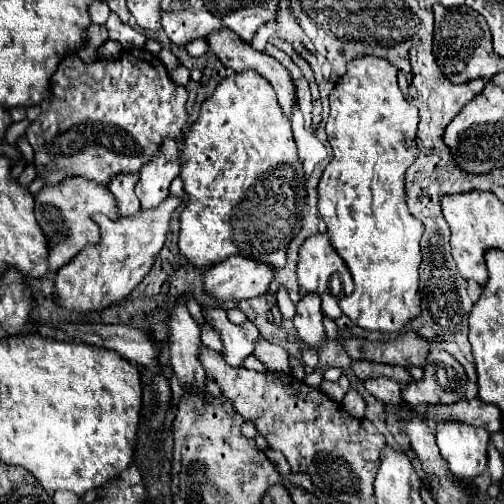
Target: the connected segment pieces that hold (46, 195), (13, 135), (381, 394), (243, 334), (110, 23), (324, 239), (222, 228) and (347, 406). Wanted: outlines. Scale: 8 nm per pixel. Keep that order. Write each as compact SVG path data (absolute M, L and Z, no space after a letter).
M67 177L59 185L43 187L35 197L35 215L37 223L43 229L43 233L49 239L49 267L51 273L63 267L67 261L71 261L87 243L99 241L99 227L91 223L91 215L103 213L109 219L117 219L119 211L115 205L115 197L111 191L95 181L89 181L85 177Z
M23 119L23 121L19 121L19 123L13 123L13 125L7 129L5 141L7 141L7 143L11 143L11 145L15 145L17 137L19 137L19 135L23 135L23 133L25 133L25 129L27 129L29 125L31 125L31 121L27 121L27 119Z
M375 377L375 379L365 379L363 385L379 401L385 401L389 405L401 405L401 385L395 383L395 379Z
M201 307L201 313L203 313L205 321L221 335L221 341L223 341L223 359L231 367L241 367L243 359L253 353L255 341L259 337L259 329L251 321L245 321L241 325L233 325L227 319L225 309Z
M115 13L109 15L105 27L107 27L109 39L119 41L125 49L141 49L141 47L147 43L147 37L145 37L141 31L135 31L133 27L121 23Z
M315 233L315 235L307 237L305 243L299 247L297 277L299 277L301 293L307 293L307 291L319 293L319 297L323 301L323 313L325 315L329 315L333 319L343 315L339 309L339 301L353 291L353 279L351 279L349 267L345 265L345 261L339 257L335 247L331 245L327 233Z
M249 69L249 71L233 73L217 85L215 93L209 99L203 101L197 121L185 133L185 141L183 141L183 149L181 149L181 173L179 173L179 177L183 179L185 191L189 195L189 203L181 211L181 217L179 217L179 223L181 223L181 227L179 227L179 249L191 263L195 263L195 265L215 265L219 261L225 261L231 255L241 255L241 257L249 257L249 259L255 259L255 261L271 263L275 269L281 269L285 265L285 251L301 229L303 207L305 207L305 199L307 199L305 185L303 185L305 171L303 171L303 163L301 163L299 153L297 153L297 145L293 141L291 121L283 115L283 111L281 111L281 107L275 99L275 91L267 83L267 79L263 79L257 71Z
M349 389L349 391L347 391L341 407L343 407L349 415L353 415L353 417L357 417L357 419L363 419L363 415L365 415L365 401L363 401L363 397L361 397L355 389Z

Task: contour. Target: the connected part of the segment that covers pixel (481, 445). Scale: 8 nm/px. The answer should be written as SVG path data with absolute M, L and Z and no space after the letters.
M439 423L435 429L437 445L455 477L473 481L487 469L489 433L483 427L463 423Z

